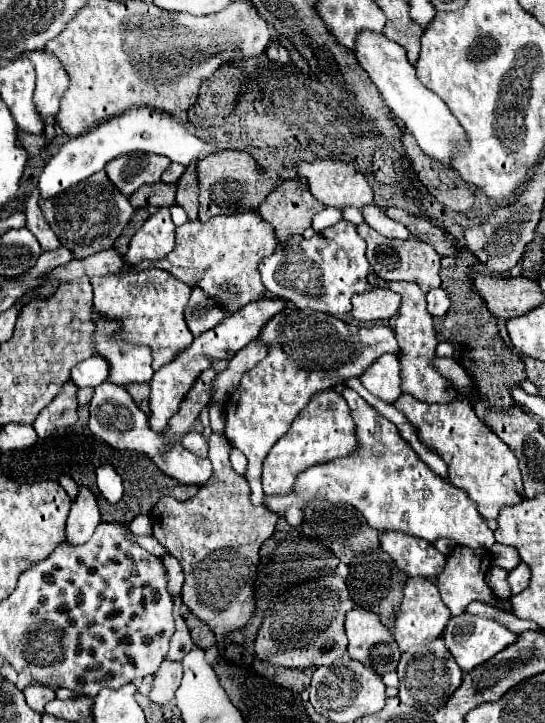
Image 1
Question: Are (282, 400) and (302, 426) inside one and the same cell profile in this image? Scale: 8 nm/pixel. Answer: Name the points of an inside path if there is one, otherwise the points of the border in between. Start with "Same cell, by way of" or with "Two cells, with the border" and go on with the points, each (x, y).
Two cells, with the border (263, 464), (269, 450), (289, 431), (297, 414), (304, 410), (305, 406), (309, 405), (309, 400), (314, 395), (331, 388), (341, 390)

